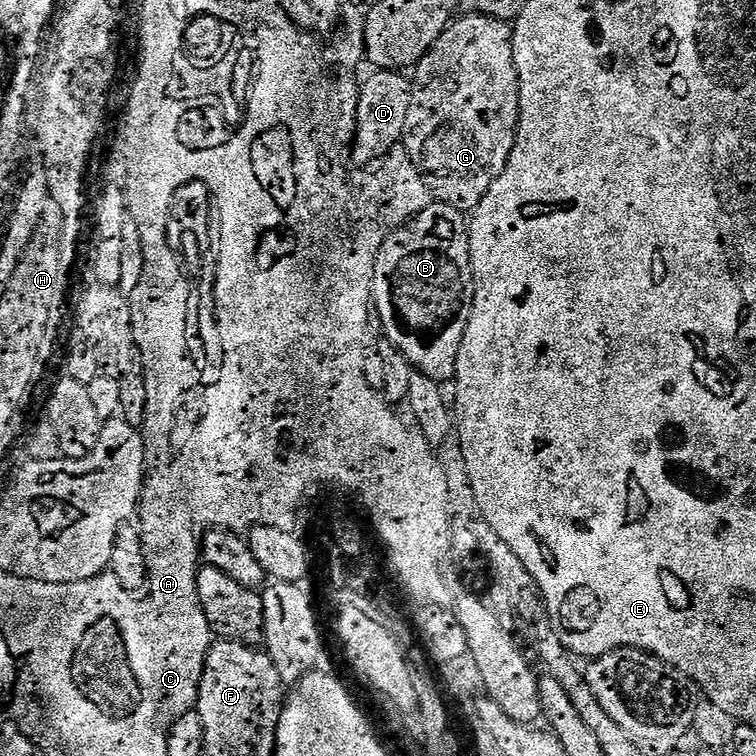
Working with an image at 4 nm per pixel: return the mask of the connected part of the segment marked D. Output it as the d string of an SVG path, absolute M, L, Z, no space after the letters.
M381 69L374 72L368 80L362 85L361 100L357 108L356 133L353 138L351 157L356 160L357 165L366 166L370 163L383 159L397 144L396 143L404 134L414 102L414 86L405 77L405 73L398 70Z

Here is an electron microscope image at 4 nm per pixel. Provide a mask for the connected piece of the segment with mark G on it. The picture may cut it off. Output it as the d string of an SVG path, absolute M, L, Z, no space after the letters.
M481 12L461 15L453 19L415 69L424 83L423 167L448 184L477 188L480 194L490 190L492 183L508 165L516 145L516 129L520 127L521 81L516 72L512 30L513 25L509 21L507 24L499 15L484 16Z

